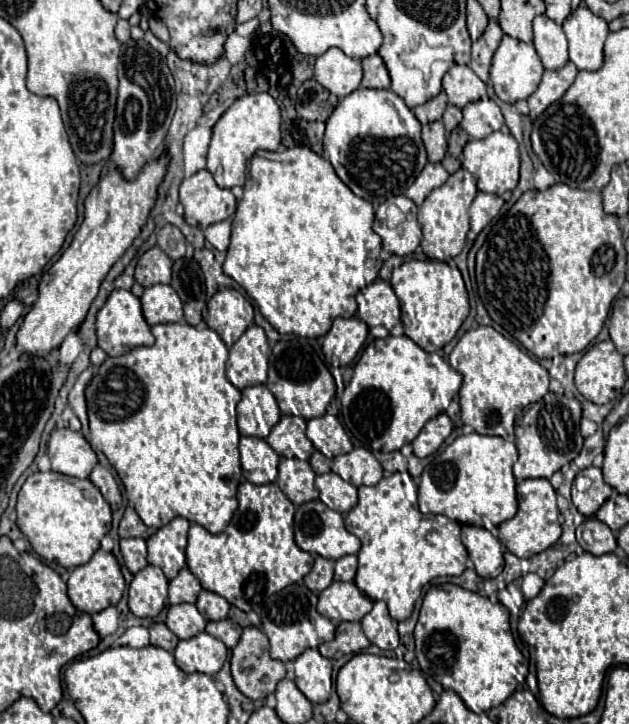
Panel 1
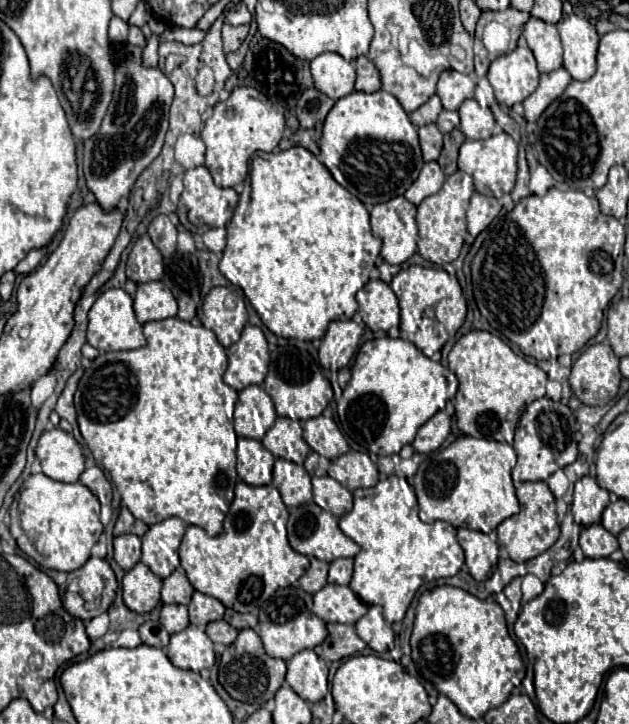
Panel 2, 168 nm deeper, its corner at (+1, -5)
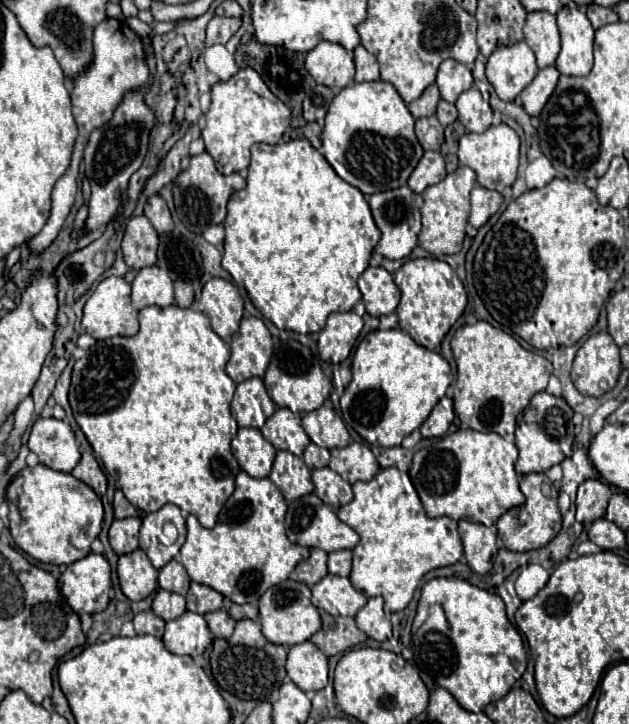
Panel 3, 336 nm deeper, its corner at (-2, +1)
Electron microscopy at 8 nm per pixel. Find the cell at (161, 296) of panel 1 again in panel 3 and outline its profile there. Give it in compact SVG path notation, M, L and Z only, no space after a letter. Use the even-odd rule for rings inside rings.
M149 266L149 268L139 270L131 288L133 288L131 304L135 310L141 310L145 306L167 308L175 302L171 278L167 276L167 272L163 272L157 266Z

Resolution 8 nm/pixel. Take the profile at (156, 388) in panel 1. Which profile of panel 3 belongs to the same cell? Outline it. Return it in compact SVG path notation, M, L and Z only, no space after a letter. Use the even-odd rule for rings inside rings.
M147 306L139 312L139 322L141 328L135 336L125 338L125 336L113 336L107 340L97 340L83 358L79 358L75 362L73 368L73 376L71 376L71 390L69 390L69 402L73 408L73 416L79 424L79 428L83 430L83 434L87 436L89 444L93 446L93 452L101 458L105 470L117 480L121 492L125 494L125 498L139 510L143 510L145 514L149 512L157 512L159 508L163 508L165 504L175 504L181 508L181 512L193 514L197 516L197 520L205 526L205 528L213 528L217 522L217 516L223 508L223 504L227 502L227 498L233 494L235 490L235 476L239 474L239 464L235 460L235 456L231 454L231 440L237 434L237 422L229 410L229 404L233 400L233 392L235 392L235 382L227 376L225 366L229 362L231 356L231 346L221 340L213 328L209 318L203 312L195 312L191 308L179 308L179 306L167 306L167 308L155 308L155 306Z

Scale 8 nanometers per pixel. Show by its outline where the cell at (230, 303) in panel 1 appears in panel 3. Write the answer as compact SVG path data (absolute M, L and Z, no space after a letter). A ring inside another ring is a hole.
M211 278L203 286L199 310L209 316L213 330L225 342L229 342L231 336L239 330L243 318L243 298L231 281Z

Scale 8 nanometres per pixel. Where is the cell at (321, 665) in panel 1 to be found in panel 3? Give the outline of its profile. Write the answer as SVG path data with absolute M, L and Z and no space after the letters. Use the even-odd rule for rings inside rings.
M303 642L289 648L287 676L303 690L317 692L327 686L327 656L313 644Z

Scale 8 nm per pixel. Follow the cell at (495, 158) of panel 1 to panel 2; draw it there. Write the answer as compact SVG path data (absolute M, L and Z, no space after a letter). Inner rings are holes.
M506 132L494 134L486 140L466 140L460 146L458 168L474 178L476 192L480 192L484 196L500 198L502 194L512 192L512 188L514 188L514 182L516 182L516 154L518 154L518 146L512 140L512 136L508 136Z

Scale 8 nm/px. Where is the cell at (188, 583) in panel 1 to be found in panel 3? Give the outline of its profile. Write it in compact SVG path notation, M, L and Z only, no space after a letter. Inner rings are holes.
M171 560L169 564L165 564L159 570L159 588L185 596L189 590L189 576L183 564L179 564L177 560Z

